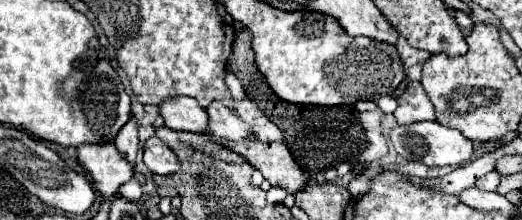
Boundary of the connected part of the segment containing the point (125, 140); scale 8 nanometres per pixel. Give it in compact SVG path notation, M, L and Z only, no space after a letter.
M130 119L120 133L114 139L114 145L118 149L118 153L132 163L132 167L136 165L136 151L138 151L138 127L136 127L136 119Z

